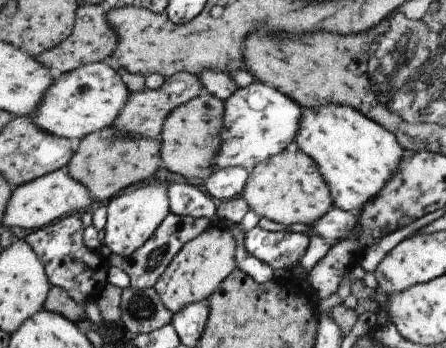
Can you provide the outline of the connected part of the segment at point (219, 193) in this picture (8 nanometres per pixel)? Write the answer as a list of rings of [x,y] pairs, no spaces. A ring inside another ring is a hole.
[[[240,166],[215,167],[200,187],[215,202],[239,197],[248,180],[249,171]]]

